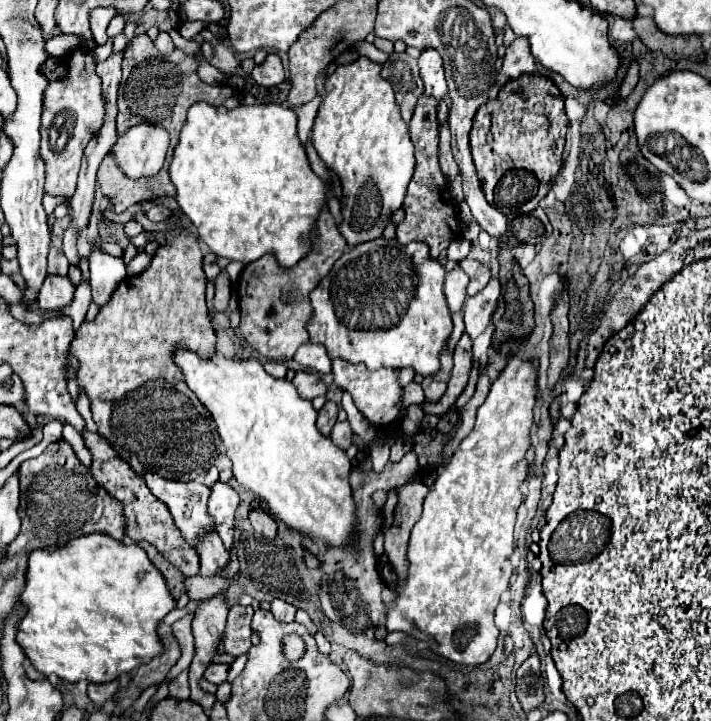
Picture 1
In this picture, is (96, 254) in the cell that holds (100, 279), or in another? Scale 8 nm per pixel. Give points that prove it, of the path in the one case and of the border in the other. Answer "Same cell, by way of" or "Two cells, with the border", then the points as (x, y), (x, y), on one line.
Same cell, by way of (97, 267)

